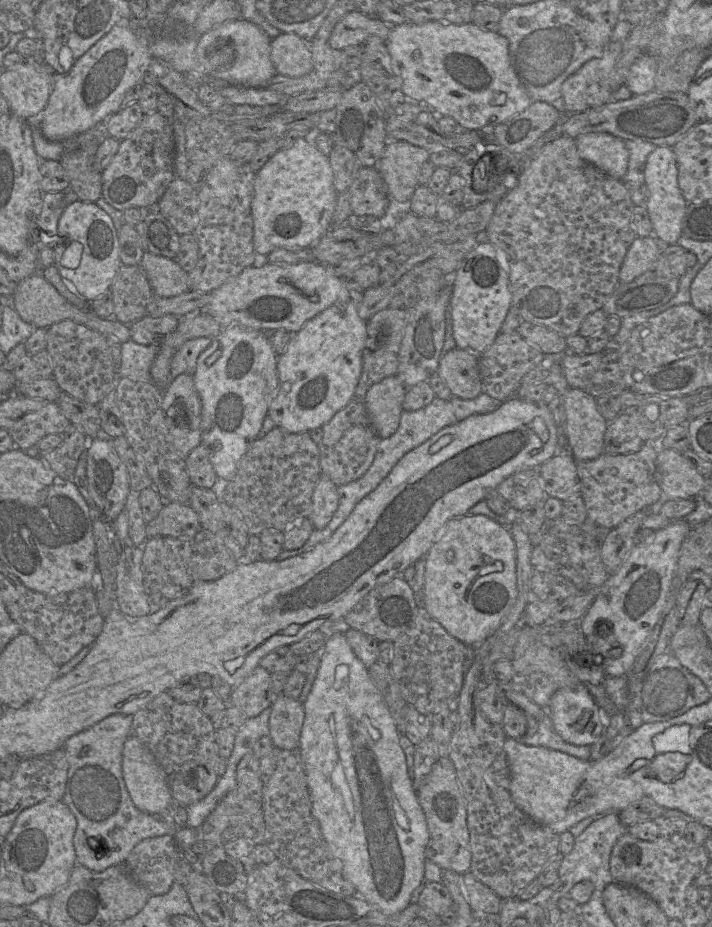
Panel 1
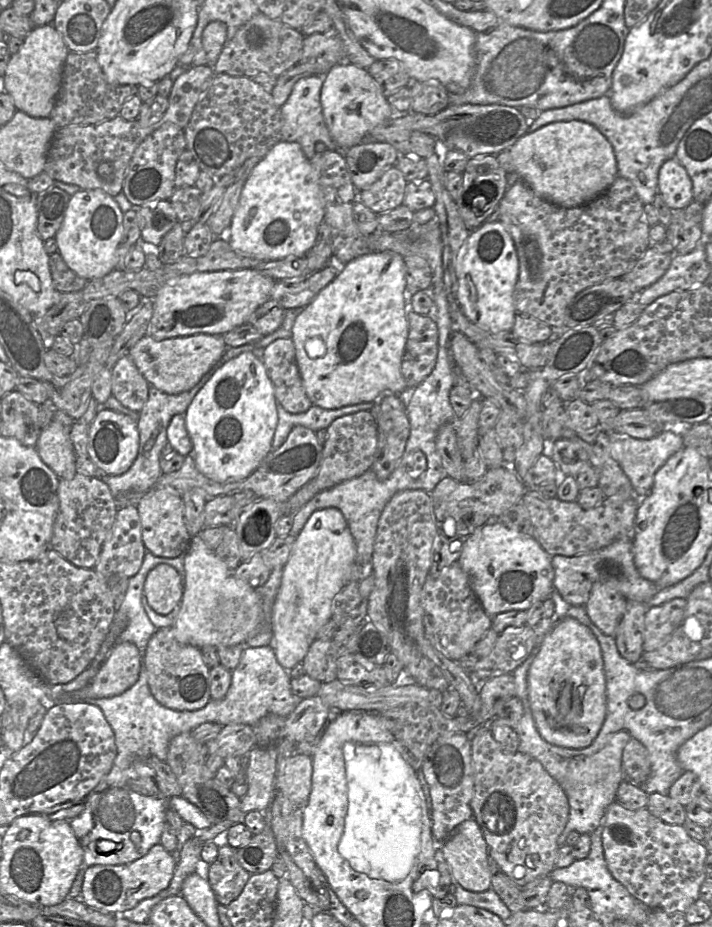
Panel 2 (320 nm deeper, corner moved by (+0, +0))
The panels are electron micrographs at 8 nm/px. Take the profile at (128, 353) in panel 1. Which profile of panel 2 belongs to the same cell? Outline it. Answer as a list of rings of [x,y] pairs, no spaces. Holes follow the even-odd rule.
[[[249,343],[238,347],[227,347],[221,359],[201,378],[201,380],[190,390],[179,394],[168,394],[153,385],[149,385],[148,399],[144,407],[139,412],[139,419],[137,421],[139,431],[139,449],[138,454],[125,473],[121,475],[103,475],[99,478],[106,483],[115,499],[117,508],[128,505],[137,505],[145,493],[156,485],[156,482],[162,476],[162,469],[160,466],[161,454],[168,443],[167,428],[172,417],[178,413],[187,411],[193,398],[198,391],[207,383],[211,374],[219,369],[224,363],[237,357],[243,352],[253,351],[255,344]]]

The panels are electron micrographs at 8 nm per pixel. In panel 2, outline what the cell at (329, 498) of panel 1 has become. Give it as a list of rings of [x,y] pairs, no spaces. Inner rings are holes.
[[[323,508],[311,514],[296,537],[290,556],[283,566],[281,583],[271,612],[271,647],[278,663],[287,671],[301,663],[319,629],[331,618],[332,601],[342,587],[350,582],[356,559],[356,545],[348,524],[337,508]]]

